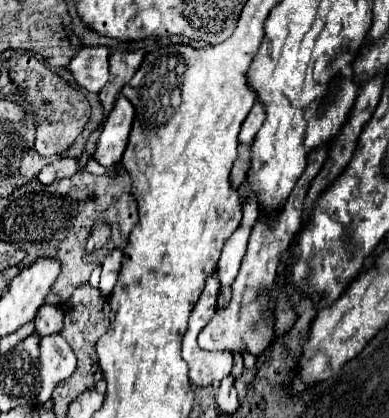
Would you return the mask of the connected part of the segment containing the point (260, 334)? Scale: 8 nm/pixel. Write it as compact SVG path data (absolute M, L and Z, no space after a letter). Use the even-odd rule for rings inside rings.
M296 186L292 194L288 196L288 202L284 210L278 214L274 222L266 222L264 218L258 218L246 256L242 260L240 272L232 284L232 300L226 308L218 310L212 320L204 326L204 330L198 336L198 346L210 352L216 350L228 350L228 352L250 352L254 356L260 356L272 342L272 320L268 320L268 300L272 292L272 284L276 278L276 270L280 264L282 254L290 248L296 232L300 230L300 218L302 218L302 200L308 192L308 186Z

